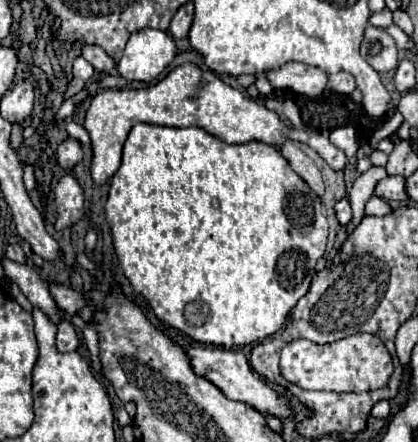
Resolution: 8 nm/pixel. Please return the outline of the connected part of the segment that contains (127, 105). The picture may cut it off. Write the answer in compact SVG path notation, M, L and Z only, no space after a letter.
M193 63L175 67L165 79L143 89L107 89L97 93L85 115L85 129L93 145L93 181L103 185L121 165L123 143L135 123L153 123L167 127L201 127L225 143L261 141L273 147L283 147L287 141L307 143L335 171L343 171L349 163L345 153L329 139L329 131L303 131L285 125L275 111L269 111L259 100L241 95L241 91L225 85L213 71L201 71Z

